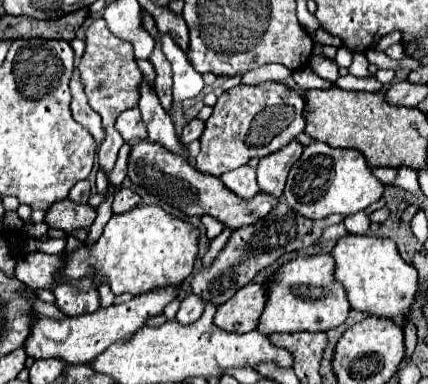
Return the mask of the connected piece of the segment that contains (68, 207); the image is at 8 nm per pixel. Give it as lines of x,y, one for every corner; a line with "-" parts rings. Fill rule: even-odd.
59,200
45,210
45,224
49,228
59,228
71,232
75,228
91,228
97,212
89,204
71,204
69,200

